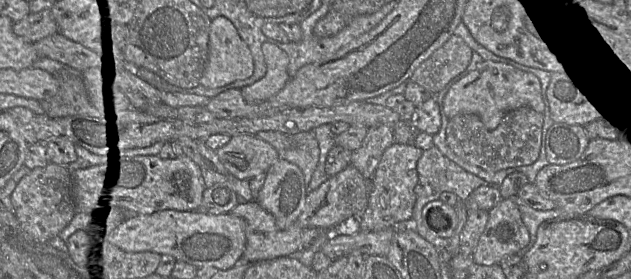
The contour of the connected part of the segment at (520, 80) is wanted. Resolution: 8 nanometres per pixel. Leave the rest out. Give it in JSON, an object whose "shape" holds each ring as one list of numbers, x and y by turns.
{"shape":[[483,60,474,70,455,82,443,100,443,110,449,119,459,114,476,114,488,130,496,129,507,113,523,106,544,113,539,78,512,65,489,60]]}

